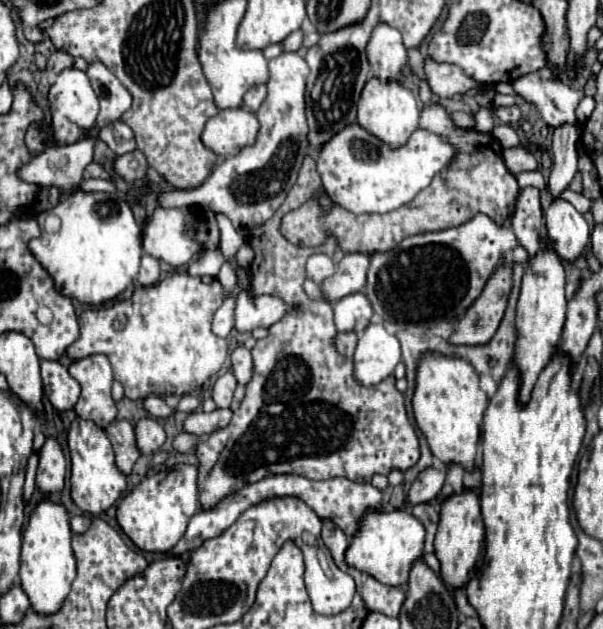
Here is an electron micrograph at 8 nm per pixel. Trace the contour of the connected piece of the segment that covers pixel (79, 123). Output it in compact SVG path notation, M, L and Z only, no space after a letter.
M77 68L63 70L57 76L57 82L49 90L49 104L51 104L53 124L47 126L47 130L51 130L51 138L55 138L55 142L53 142L55 146L73 144L79 138L83 138L87 134L87 130L95 124L95 118L99 114L99 102L91 88L91 82L89 82L87 74Z

